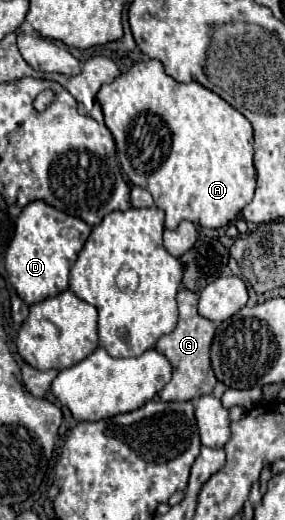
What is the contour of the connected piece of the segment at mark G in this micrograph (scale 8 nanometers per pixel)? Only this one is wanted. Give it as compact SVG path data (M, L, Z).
M181 287L177 293L177 309L179 309L177 327L171 333L163 335L155 345L155 349L161 355L165 355L173 367L171 381L159 391L159 397L163 401L199 399L201 395L211 395L217 383L209 359L209 347L211 347L211 337L215 335L215 325L197 313L197 295L185 287Z

